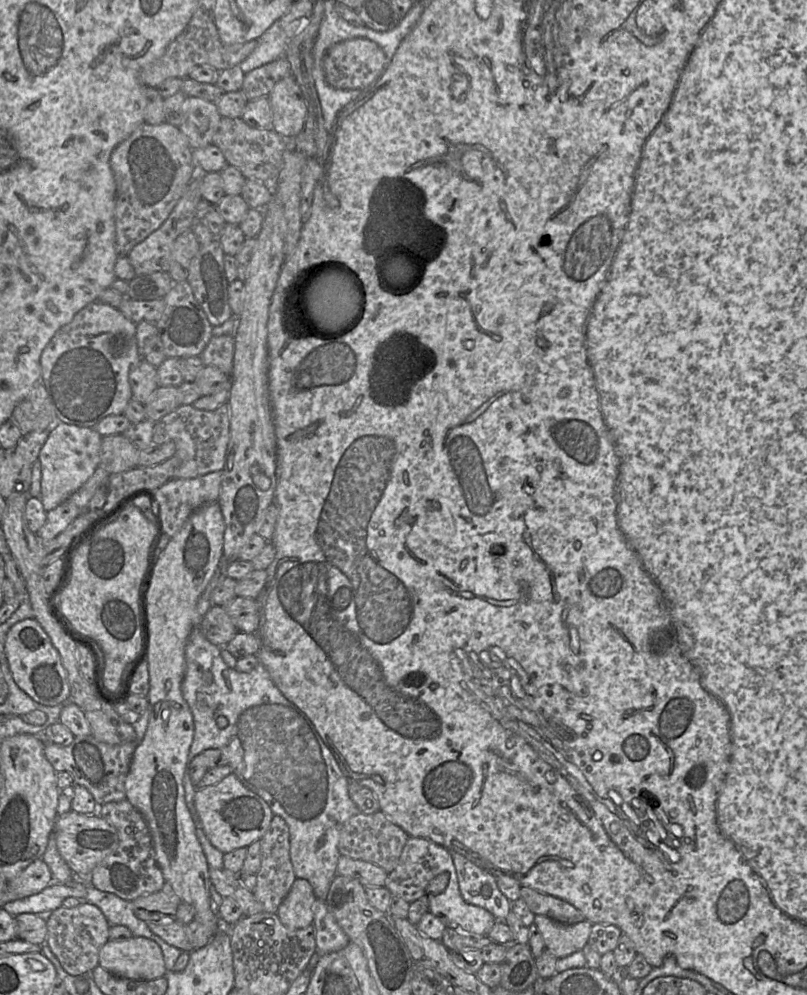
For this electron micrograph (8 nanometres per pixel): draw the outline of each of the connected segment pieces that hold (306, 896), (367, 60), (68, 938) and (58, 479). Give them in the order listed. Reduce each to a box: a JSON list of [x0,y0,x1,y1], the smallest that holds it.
[[276,878,315,929],[324,38,389,91],[45,903,111,976],[38,423,102,511]]

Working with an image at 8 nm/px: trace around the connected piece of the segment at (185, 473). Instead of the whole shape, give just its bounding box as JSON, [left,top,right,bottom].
[152,403,230,479]

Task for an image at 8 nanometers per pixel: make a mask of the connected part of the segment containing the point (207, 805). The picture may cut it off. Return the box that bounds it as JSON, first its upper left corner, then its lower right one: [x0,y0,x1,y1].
[194,772,274,853]

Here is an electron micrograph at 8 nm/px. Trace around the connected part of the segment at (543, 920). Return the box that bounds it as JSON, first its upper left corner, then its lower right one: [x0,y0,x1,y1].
[534,915,592,958]

